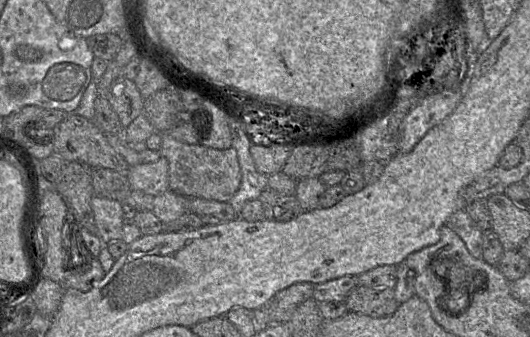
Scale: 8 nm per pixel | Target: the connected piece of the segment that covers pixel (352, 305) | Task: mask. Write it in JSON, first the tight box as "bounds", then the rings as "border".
{"bounds":[345,284,399,318],"border":[[[360,284],[348,294],[345,303],[348,311],[374,318],[391,315],[399,305],[394,289]]]}

